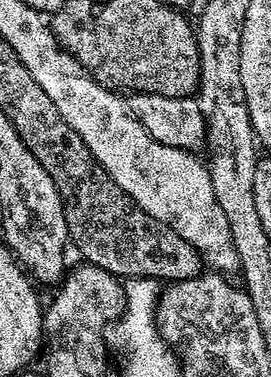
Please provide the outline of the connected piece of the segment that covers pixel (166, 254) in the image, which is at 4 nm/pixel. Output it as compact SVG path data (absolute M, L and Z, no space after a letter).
M92 153L87 158L92 158L91 170L87 170L71 190L57 186L59 178L53 178L55 174L50 177L62 202L68 239L81 252L81 258L101 268L111 266L125 278L145 276L172 282L196 277L202 271L202 253L187 249L175 230L140 209Z

